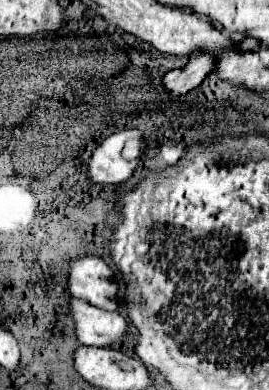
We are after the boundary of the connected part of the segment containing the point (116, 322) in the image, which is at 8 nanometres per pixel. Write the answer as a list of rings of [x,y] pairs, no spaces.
[[[69,298],[75,336],[83,346],[109,346],[127,338],[127,320],[117,312],[91,306],[83,298]]]

